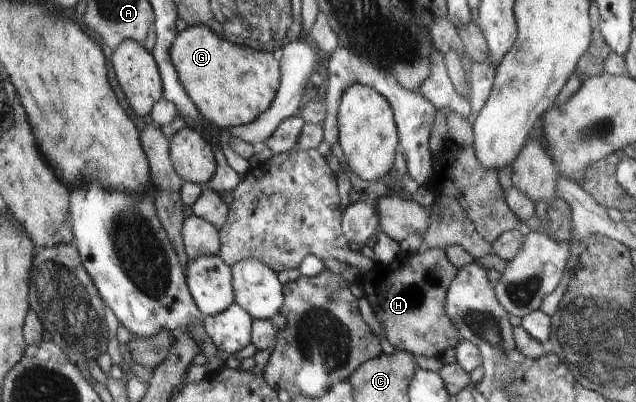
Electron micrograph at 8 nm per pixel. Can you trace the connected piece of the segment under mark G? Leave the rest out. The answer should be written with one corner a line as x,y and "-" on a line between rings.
206,25
186,27
175,37
171,62
203,119
220,127
252,123
274,103
281,83
281,69
272,53
232,43

